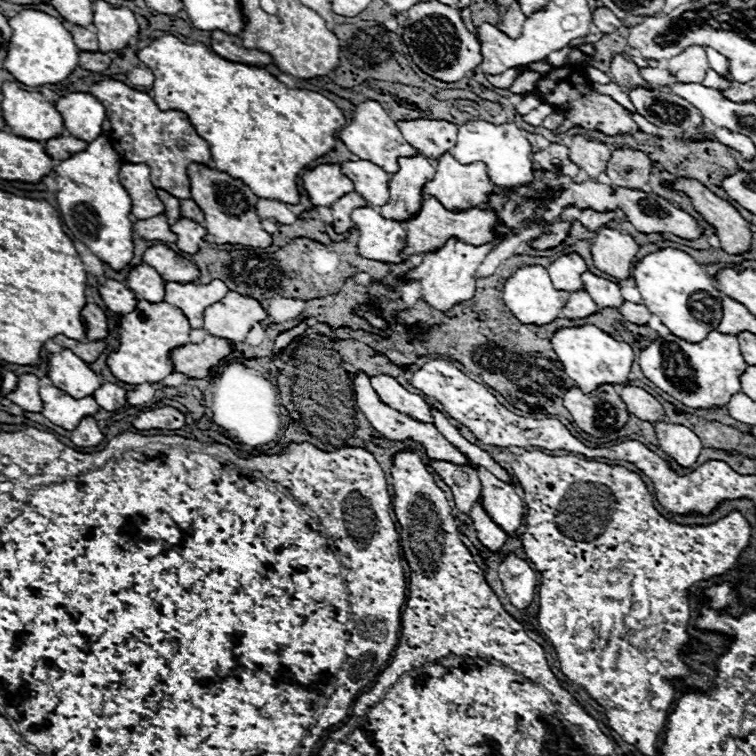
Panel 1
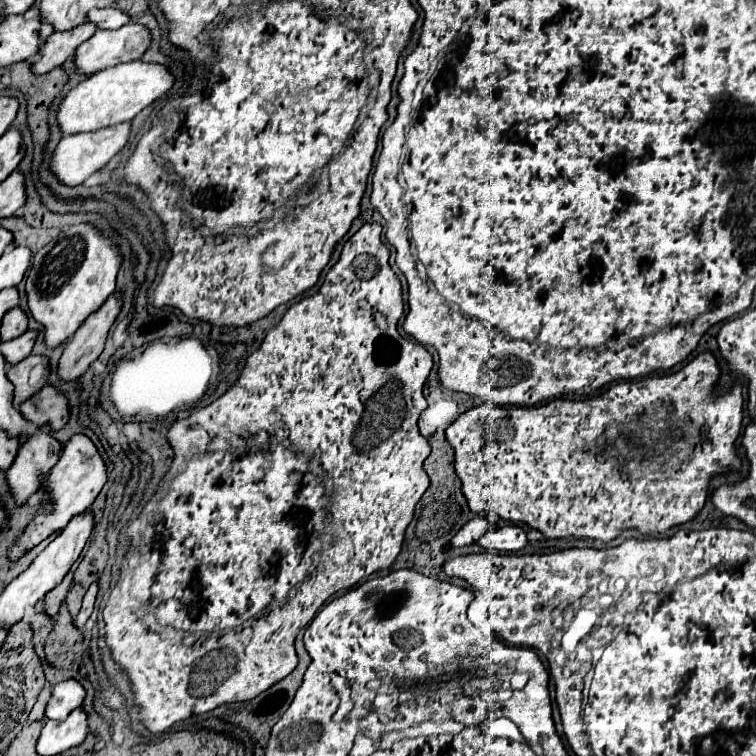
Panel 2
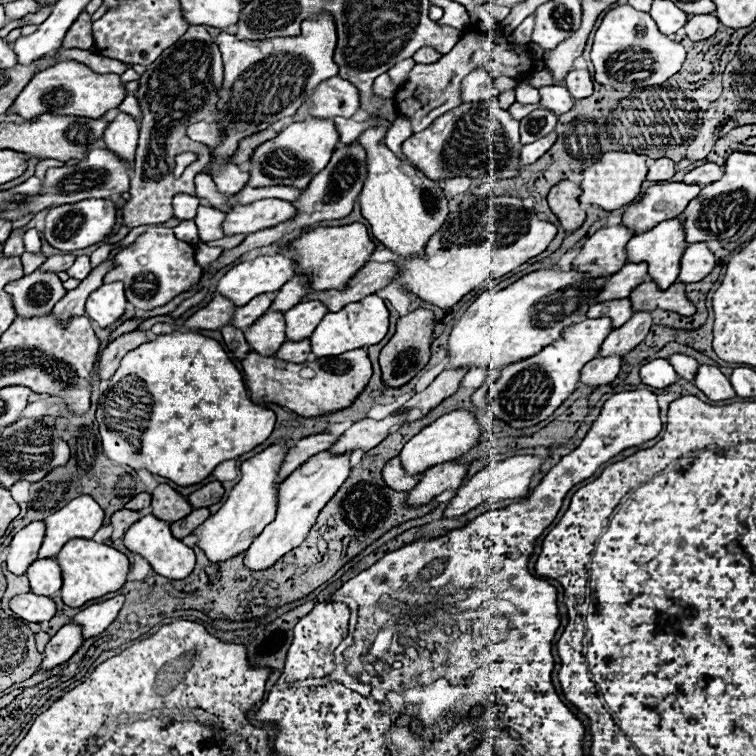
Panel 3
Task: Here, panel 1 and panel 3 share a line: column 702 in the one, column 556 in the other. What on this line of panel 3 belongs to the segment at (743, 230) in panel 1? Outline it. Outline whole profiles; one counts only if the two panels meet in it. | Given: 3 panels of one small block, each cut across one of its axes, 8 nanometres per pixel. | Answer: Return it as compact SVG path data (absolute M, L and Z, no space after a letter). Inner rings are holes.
M568 180L556 184L548 194L550 210L556 214L558 222L562 224L562 228L566 232L578 230L586 218L584 210L580 208L578 196L580 196L580 186L572 184Z

